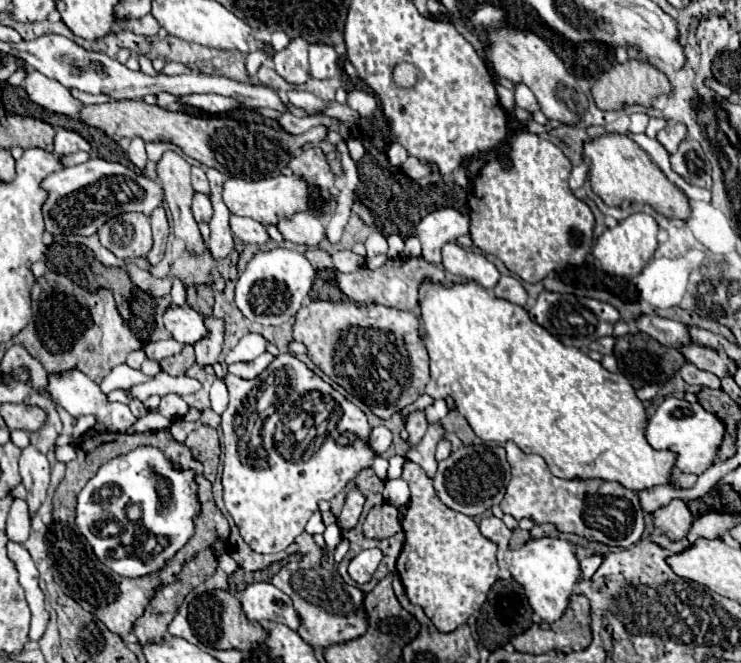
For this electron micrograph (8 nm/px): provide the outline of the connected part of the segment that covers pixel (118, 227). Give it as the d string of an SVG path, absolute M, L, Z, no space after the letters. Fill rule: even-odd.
M124 213L120 221L108 221L98 229L100 243L118 259L146 257L152 249L150 221L142 213Z

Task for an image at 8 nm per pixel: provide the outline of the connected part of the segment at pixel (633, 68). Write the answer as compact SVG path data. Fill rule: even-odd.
M630 59L624 65L614 65L592 87L594 101L596 101L598 109L604 109L604 111L624 109L626 105L634 105L634 103L652 107L652 99L656 99L658 95L670 95L670 93L672 93L672 85L670 85L668 77L662 71L658 71L654 65L642 63L636 59Z

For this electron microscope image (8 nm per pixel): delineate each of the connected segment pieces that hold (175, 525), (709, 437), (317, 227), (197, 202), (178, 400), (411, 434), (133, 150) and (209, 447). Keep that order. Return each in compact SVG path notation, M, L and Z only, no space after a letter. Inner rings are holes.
M140 445L130 453L104 463L96 471L96 475L86 483L86 487L78 493L76 525L86 537L86 541L92 545L100 563L104 563L110 571L132 579L144 577L152 571L164 569L166 563L192 539L194 519L200 515L200 501L196 491L196 473L192 469L176 469L172 459L168 459L160 449ZM132 503L136 503L142 511L138 521L130 521L126 517L126 507Z
M668 397L656 409L656 413L652 413L646 439L654 449L668 449L678 453L676 467L680 471L702 475L718 459L716 451L720 449L720 443L724 439L724 423L720 423L720 419L716 419L716 415L712 415L710 411L704 411L700 403L688 403L686 399Z
M296 213L292 219L280 219L278 229L286 241L306 247L318 247L326 237L324 223L308 213Z
M196 193L194 195L194 205L192 205L192 209L194 209L194 217L198 219L198 221L210 221L210 217L212 217L212 203L210 203L210 199L208 199L208 195L202 195L202 193Z
M164 395L158 411L160 411L164 417L176 421L176 419L184 417L184 415L190 411L190 407L188 407L188 403L186 403L180 395Z
M416 411L416 413L410 413L410 415L408 415L408 423L406 423L408 439L406 439L406 443L408 443L410 449L414 449L414 447L422 441L426 429L428 429L428 423L426 423L422 411Z
M132 139L132 141L130 141L128 157L130 157L130 161L132 161L140 171L146 169L148 159L146 159L146 151L144 151L144 141L142 141L142 139Z
M202 425L196 431L188 435L188 447L192 449L194 457L204 463L204 477L214 481L216 479L216 467L220 457L220 443L216 429Z

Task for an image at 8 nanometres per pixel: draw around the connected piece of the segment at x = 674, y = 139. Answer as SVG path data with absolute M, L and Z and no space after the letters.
M668 123L658 135L656 135L656 141L668 151L668 155L672 155L680 141L686 137L686 127L680 125L680 123Z

